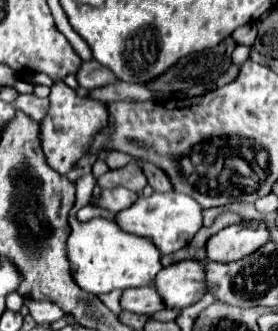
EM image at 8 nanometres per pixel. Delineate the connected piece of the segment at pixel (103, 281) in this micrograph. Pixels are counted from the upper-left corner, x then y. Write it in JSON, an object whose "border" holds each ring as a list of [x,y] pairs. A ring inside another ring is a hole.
{"border":[[[72,214],[70,226],[72,226],[72,232],[68,236],[68,258],[70,258],[70,266],[72,266],[72,276],[74,276],[76,284],[90,294],[98,296],[104,292],[112,292],[114,288],[128,290],[128,288],[150,286],[162,268],[160,252],[156,250],[156,246],[152,246],[152,242],[148,242],[148,238],[136,238],[136,234],[124,234],[124,230],[120,230],[120,226],[116,226],[116,222],[112,222],[112,220],[92,218],[90,222],[82,224]]]}

